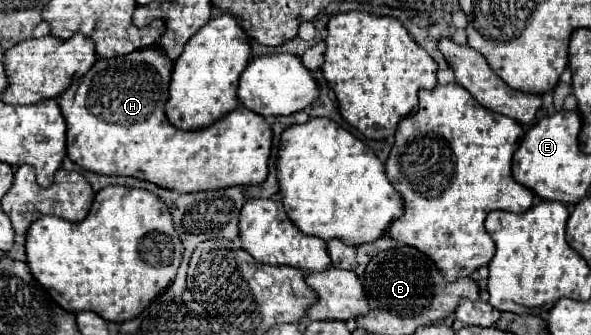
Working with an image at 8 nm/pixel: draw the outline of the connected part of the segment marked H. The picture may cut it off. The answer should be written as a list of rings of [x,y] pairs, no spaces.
[[[141,48],[135,50],[133,54],[125,54],[125,56],[115,56],[111,60],[97,60],[93,64],[93,68],[81,78],[73,80],[71,86],[57,98],[59,108],[63,112],[63,118],[67,122],[67,156],[71,158],[71,162],[75,162],[77,166],[81,166],[83,170],[95,172],[95,174],[107,174],[107,176],[133,176],[133,178],[141,178],[147,180],[151,184],[163,186],[167,190],[177,190],[177,192],[203,192],[203,190],[219,190],[219,188],[229,188],[229,186],[247,186],[247,184],[261,184],[267,178],[267,162],[269,162],[269,154],[271,154],[271,128],[265,122],[263,116],[253,114],[251,110],[245,110],[245,106],[235,108],[233,112],[229,112],[227,116],[223,116],[221,120],[217,120],[215,124],[211,124],[209,128],[203,130],[195,130],[195,132],[183,132],[177,130],[175,126],[169,124],[165,112],[163,112],[163,104],[167,102],[167,88],[169,88],[169,78],[171,78],[171,70],[173,70],[173,62],[159,50],[159,48]]]

